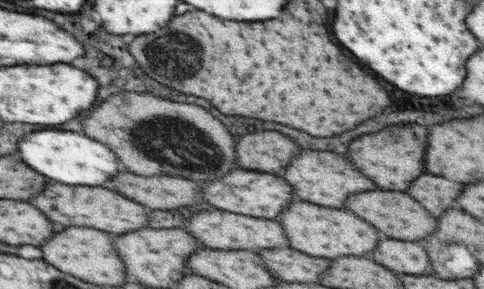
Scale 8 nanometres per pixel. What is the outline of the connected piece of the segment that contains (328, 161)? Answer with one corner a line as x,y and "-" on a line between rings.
303,152
291,166
287,166
283,174
285,182
291,182
291,190
295,190
295,196
305,202
315,202
319,206
331,206
341,208
347,194
373,190
373,184
363,178
347,160
343,160
337,154
331,152

